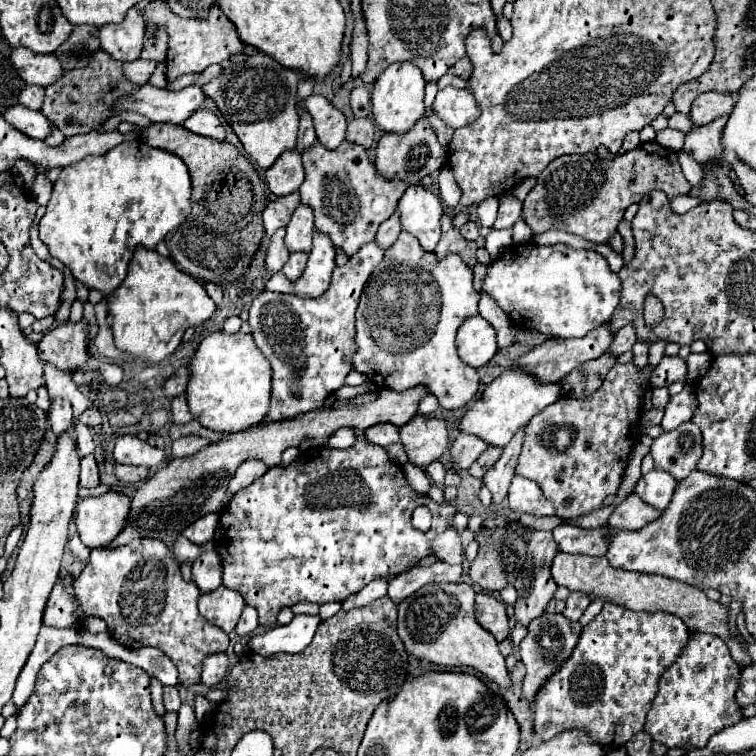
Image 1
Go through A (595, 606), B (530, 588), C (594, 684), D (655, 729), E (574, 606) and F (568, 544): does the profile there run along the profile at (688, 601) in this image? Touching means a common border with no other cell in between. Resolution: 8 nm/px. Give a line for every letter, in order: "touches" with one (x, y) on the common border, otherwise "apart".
A: touches (598, 599)
B: touches (550, 570)
C: touches (652, 611)
D: touches (723, 641)
E: touches (582, 592)
F: touches (581, 553)

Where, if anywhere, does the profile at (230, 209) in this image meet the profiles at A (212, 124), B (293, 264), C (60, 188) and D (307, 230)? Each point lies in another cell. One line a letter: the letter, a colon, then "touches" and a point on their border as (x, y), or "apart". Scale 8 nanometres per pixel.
A: touches (201, 135)
B: apart
C: touches (189, 175)
D: apart

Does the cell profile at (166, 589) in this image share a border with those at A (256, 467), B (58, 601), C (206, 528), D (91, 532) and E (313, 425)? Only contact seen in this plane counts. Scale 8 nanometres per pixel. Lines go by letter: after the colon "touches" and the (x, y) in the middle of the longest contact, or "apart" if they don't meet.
A: apart
B: touches (78, 604)
C: apart
D: touches (99, 548)
E: touches (137, 538)

